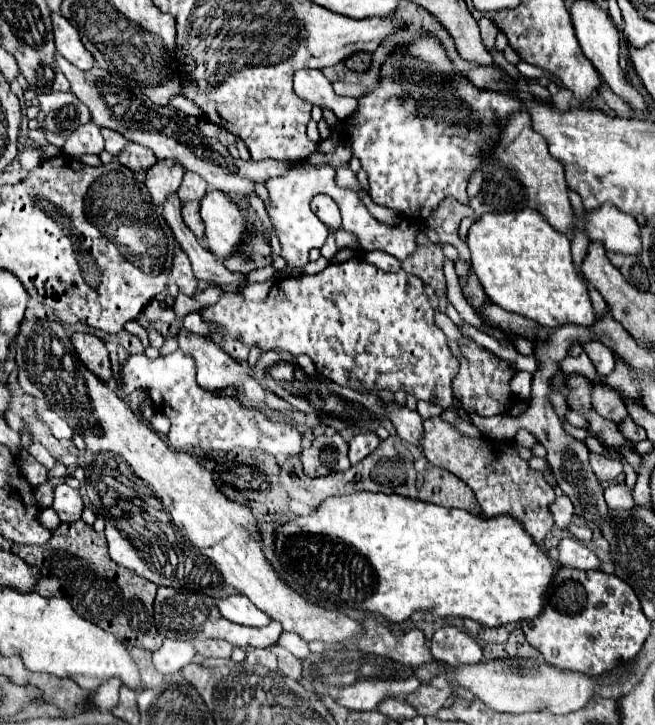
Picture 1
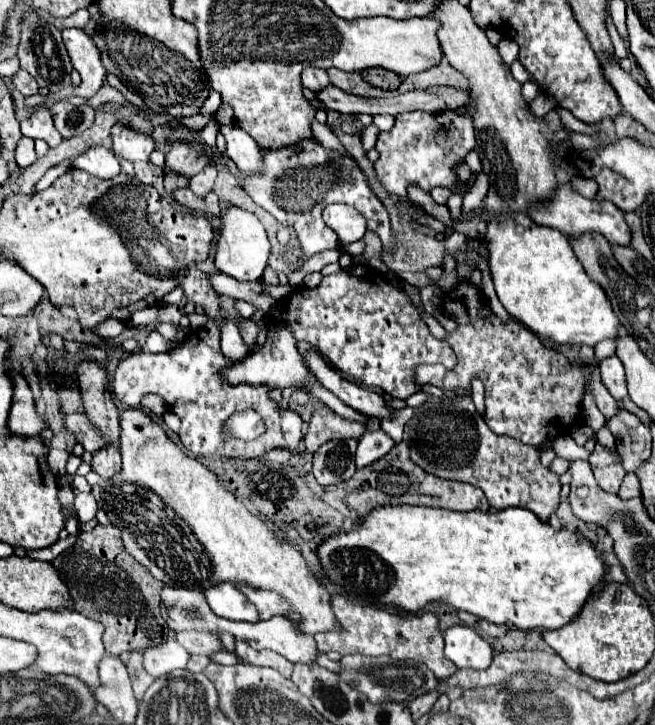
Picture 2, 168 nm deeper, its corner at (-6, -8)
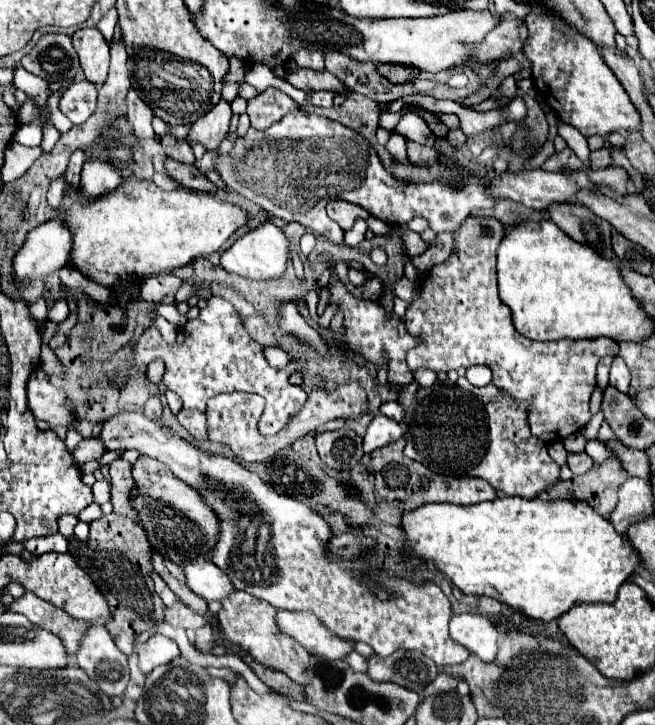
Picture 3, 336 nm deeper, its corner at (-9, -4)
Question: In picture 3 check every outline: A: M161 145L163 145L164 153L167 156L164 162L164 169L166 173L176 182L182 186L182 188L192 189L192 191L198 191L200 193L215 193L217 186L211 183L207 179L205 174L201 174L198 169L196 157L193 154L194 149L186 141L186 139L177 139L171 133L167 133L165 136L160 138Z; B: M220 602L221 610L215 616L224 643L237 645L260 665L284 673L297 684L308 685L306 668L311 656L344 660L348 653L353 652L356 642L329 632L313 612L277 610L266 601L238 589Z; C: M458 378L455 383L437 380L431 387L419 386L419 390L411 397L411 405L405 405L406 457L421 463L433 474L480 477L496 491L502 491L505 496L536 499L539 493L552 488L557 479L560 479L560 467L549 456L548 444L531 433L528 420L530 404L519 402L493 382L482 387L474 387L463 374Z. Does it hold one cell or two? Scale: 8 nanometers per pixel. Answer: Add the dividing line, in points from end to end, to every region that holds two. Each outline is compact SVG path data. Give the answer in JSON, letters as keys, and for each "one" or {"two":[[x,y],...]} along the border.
{"A":{"two":[[167,157],[169,156],[182,163],[196,164]]},"B":{"two":[[278,610],[275,616],[277,626],[302,644],[312,655]]},"C":"one"}

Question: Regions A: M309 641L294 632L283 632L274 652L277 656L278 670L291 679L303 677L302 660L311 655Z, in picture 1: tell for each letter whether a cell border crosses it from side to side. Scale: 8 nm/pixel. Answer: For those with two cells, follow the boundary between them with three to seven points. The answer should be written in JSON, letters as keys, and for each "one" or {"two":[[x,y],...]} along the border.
{"A":{"two":[[277,647],[285,648],[301,660]]}}

